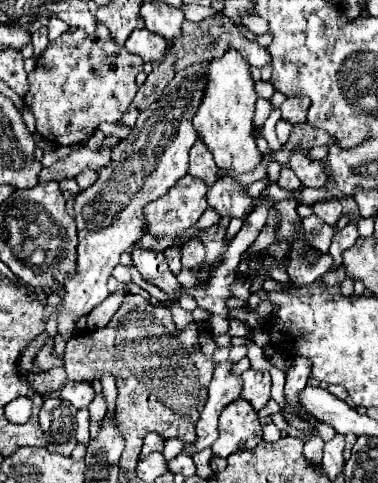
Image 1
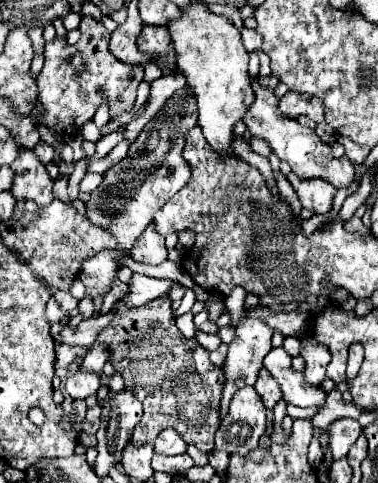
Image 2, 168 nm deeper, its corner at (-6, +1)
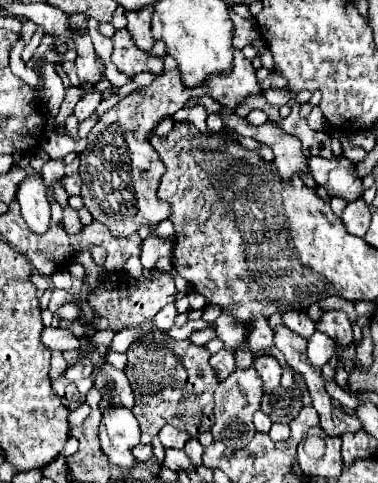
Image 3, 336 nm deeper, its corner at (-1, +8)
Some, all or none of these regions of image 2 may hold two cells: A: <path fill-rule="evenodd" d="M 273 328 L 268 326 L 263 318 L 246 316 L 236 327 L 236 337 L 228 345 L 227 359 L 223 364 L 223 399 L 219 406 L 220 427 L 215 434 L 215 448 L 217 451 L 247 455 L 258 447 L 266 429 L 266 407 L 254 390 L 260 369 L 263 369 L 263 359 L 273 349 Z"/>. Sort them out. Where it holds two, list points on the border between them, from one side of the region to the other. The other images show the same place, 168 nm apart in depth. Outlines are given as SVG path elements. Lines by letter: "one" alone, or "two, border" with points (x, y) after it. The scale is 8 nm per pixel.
A: two, border (252, 386), (242, 386), (232, 396), (222, 418)

